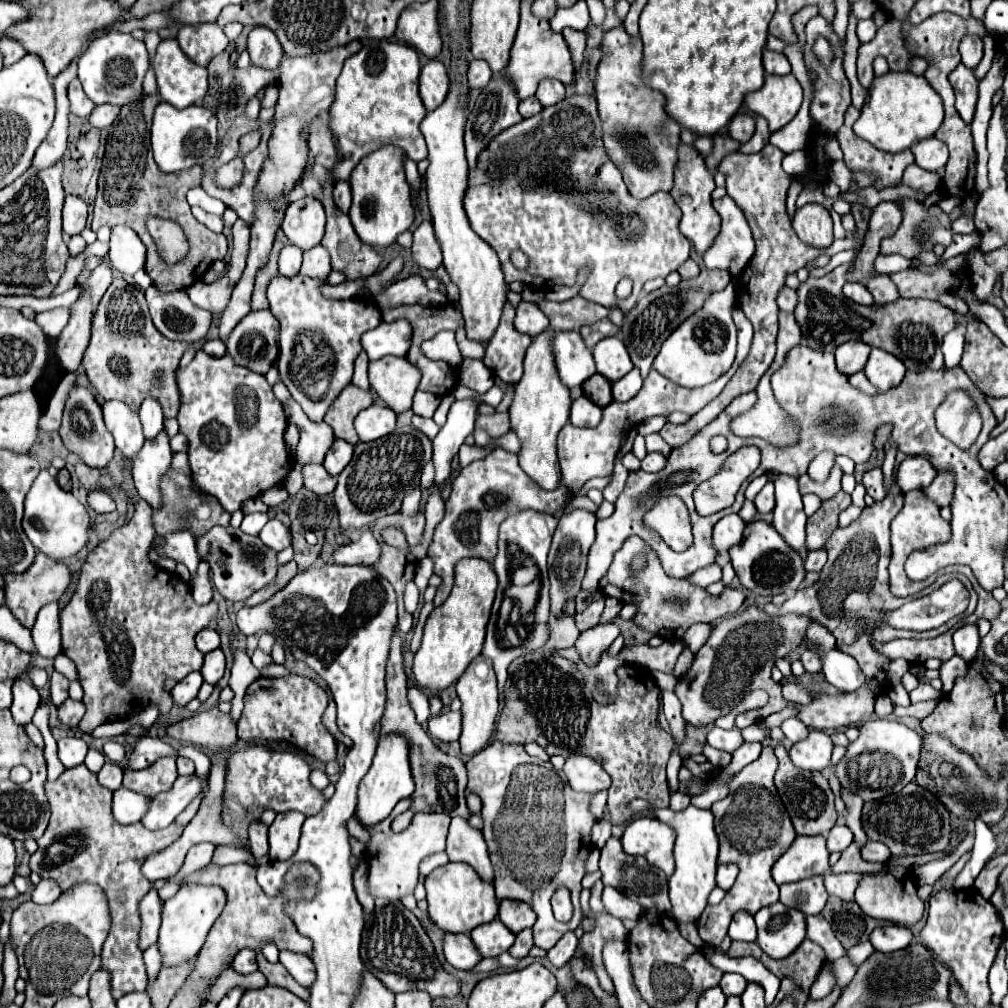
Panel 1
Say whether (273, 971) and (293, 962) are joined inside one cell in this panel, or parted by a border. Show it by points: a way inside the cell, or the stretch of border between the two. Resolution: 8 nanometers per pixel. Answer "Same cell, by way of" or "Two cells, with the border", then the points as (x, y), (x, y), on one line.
Two cells, with the border (278, 962), (283, 964), (283, 967), (293, 976), (295, 981), (298, 981), (303, 987), (310, 988)

